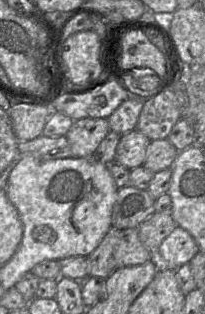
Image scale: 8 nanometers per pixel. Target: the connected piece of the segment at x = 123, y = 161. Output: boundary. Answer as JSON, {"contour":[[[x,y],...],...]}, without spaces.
{"contour":[[[137,129],[120,136],[115,163],[131,170],[144,164],[146,149],[151,140]]]}

